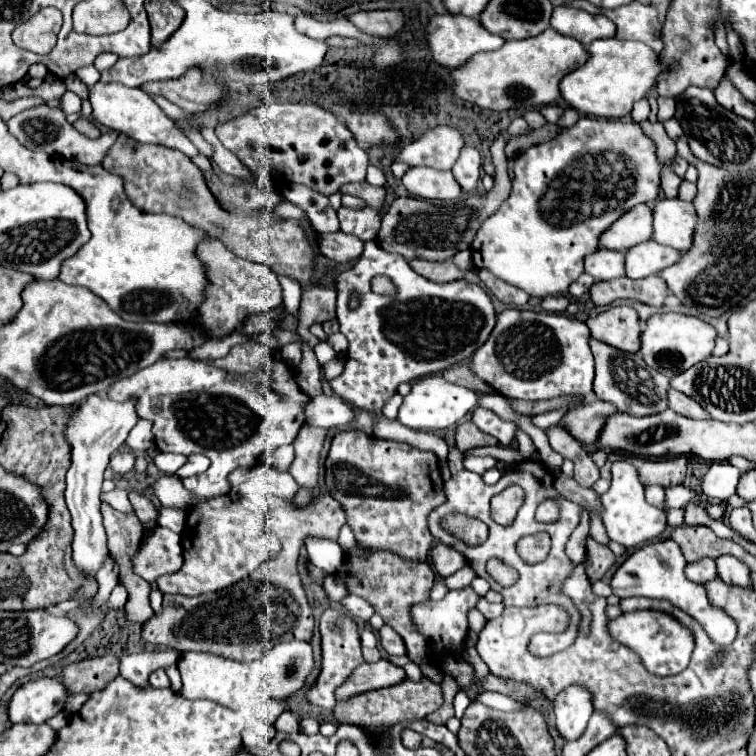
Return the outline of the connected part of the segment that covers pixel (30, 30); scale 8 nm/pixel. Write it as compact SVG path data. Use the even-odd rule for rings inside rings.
M46 7L42 11L38 11L34 17L30 17L26 23L20 23L12 32L12 39L14 43L26 50L34 53L49 53L57 42L58 31L62 27L62 13L54 7Z

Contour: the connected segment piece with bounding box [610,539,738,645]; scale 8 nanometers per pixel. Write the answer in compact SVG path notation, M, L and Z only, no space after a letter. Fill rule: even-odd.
M668 539L668 541L656 541L656 543L644 545L634 555L630 555L624 561L624 565L614 573L610 585L612 585L614 595L618 595L620 599L634 597L634 595L668 599L670 603L674 603L676 607L680 607L682 611L686 611L688 615L692 615L694 619L698 619L714 643L718 643L718 645L730 645L736 639L736 633L738 633L738 627L736 627L734 619L730 619L726 615L726 611L714 607L708 601L706 591L698 583L692 583L692 581L686 579L684 567L686 567L686 559L684 559L680 547L672 539Z

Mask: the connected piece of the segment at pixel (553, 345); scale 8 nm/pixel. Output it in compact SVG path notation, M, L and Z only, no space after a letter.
M504 309L490 339L474 353L468 367L498 395L510 399L540 401L560 395L588 395L594 381L594 359L588 337L588 325L564 313Z

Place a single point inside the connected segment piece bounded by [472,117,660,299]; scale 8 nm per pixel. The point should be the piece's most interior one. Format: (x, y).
(566, 192)

